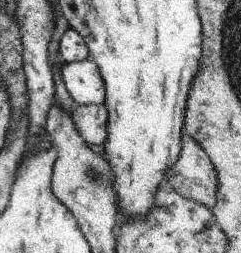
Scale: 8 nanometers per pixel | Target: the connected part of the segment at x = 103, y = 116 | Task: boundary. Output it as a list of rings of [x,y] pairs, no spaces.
[[[106,105],[76,106],[70,116],[78,133],[87,144],[102,145],[107,140],[109,113]]]

